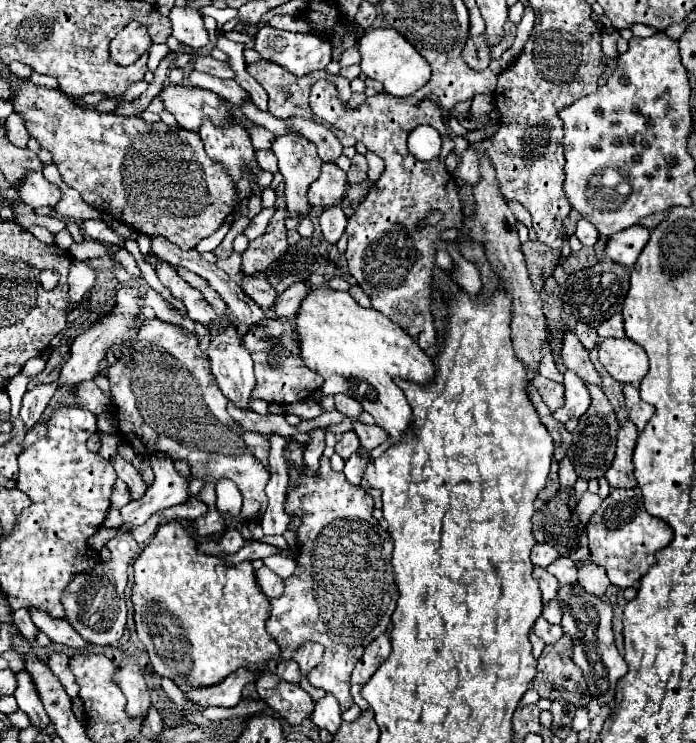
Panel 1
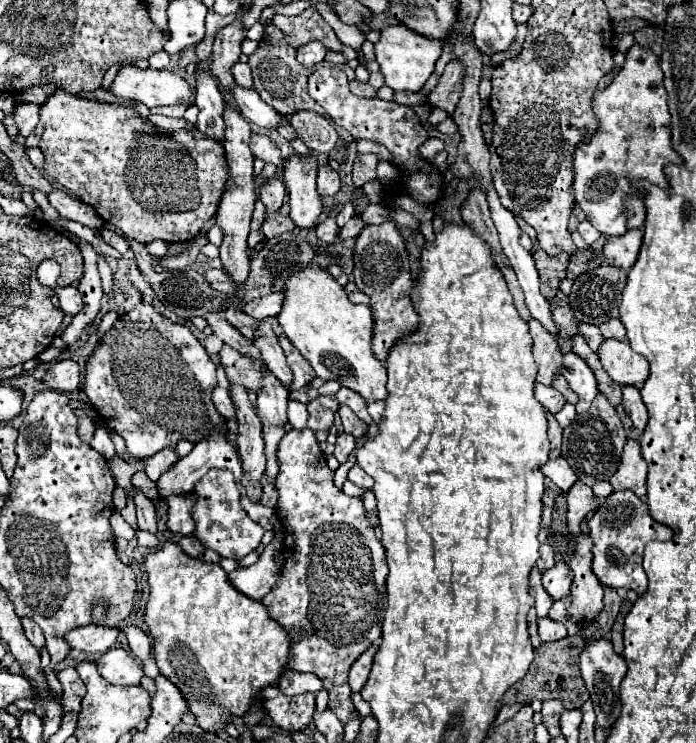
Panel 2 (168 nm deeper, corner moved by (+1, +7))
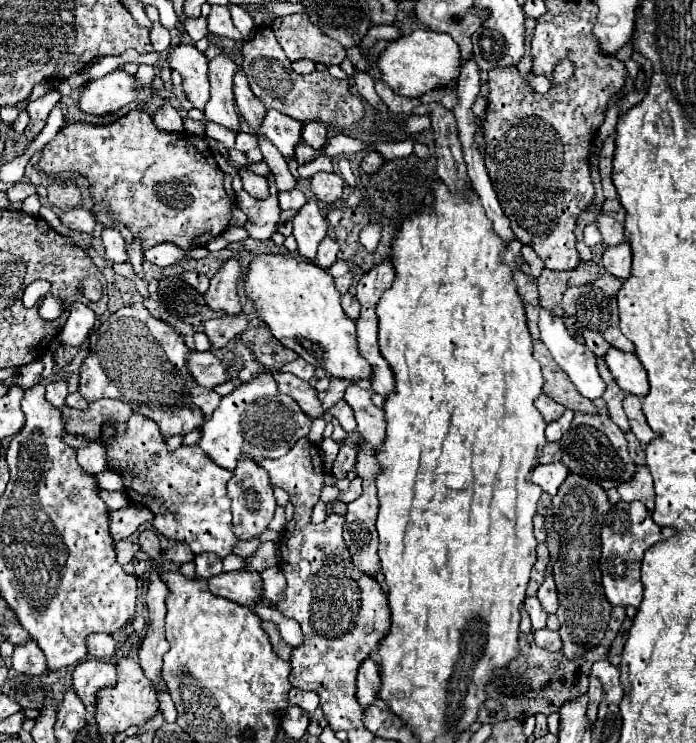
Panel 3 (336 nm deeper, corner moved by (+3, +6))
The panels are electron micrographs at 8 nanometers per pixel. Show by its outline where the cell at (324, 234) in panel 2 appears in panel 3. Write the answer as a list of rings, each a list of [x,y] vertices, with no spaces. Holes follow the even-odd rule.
[[[326,236],[326,238],[320,242],[320,246],[318,246],[318,256],[316,256],[318,266],[320,266],[320,268],[330,268],[330,266],[336,262],[336,254],[338,254],[338,244],[336,244],[336,240],[330,238],[330,236]]]

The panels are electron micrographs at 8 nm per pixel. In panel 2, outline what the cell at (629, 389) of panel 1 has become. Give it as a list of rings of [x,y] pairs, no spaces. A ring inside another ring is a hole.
[[[630,385],[630,387],[622,387],[622,393],[624,393],[624,409],[626,409],[628,417],[632,419],[634,427],[642,433],[648,423],[648,411],[640,397],[640,391]]]

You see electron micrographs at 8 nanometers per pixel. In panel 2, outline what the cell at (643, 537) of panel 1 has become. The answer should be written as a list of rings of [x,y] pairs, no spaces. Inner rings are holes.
[[[614,491],[610,497],[606,497],[600,509],[594,513],[594,519],[588,521],[588,529],[590,537],[594,539],[592,571],[600,583],[610,589],[632,589],[638,595],[642,595],[648,587],[648,577],[642,569],[642,553],[646,543],[654,539],[672,539],[674,535],[670,527],[656,523],[650,517],[648,505],[632,491]]]

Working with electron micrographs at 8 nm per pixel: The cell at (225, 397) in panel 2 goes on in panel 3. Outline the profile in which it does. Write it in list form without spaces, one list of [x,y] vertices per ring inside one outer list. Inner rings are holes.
[[[194,386],[194,388],[190,390],[190,394],[192,394],[192,402],[194,402],[196,406],[200,406],[200,410],[204,412],[206,418],[208,418],[208,416],[214,412],[214,408],[220,404],[220,396],[218,396],[214,390],[210,390],[210,388]]]

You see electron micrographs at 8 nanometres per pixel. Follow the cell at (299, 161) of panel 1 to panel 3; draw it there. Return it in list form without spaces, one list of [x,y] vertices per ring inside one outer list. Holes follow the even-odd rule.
[[[308,200],[294,216],[294,238],[298,242],[298,252],[306,258],[316,258],[316,248],[326,236],[328,222],[320,214],[316,200]]]

